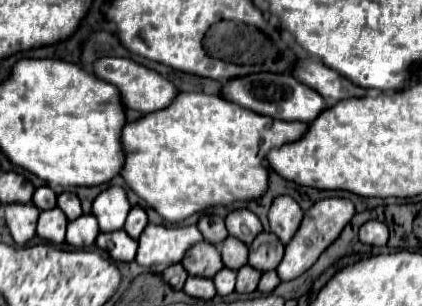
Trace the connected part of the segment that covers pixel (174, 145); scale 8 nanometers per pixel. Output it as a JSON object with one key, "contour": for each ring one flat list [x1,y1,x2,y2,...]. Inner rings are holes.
{"contour":[[182,92,172,106,146,114,136,122,128,122,122,132,126,166,124,180,128,186,150,204,168,222,182,222,192,214,200,214,214,206,230,206,232,202,258,200,268,192,268,152,284,144,298,142,308,130,306,122,286,122,270,116,260,116,220,96,198,92]]}

